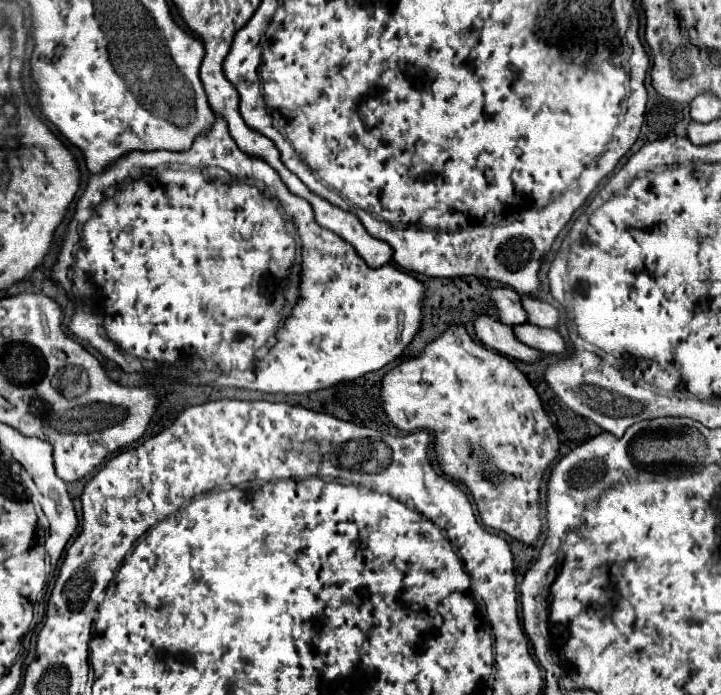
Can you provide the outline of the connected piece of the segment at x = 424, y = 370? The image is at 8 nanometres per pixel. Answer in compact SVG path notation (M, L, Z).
M450 326L440 338L412 360L392 368L382 380L382 400L388 418L400 430L426 430L434 434L434 452L450 478L466 484L486 526L532 544L542 528L538 488L548 464L558 456L558 432L528 378L502 354L474 342L462 326Z

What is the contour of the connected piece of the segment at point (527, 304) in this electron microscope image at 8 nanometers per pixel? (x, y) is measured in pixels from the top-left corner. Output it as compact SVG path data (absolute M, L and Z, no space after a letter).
M522 296L524 310L528 314L528 322L544 328L554 328L558 324L558 310L542 300L536 300L532 296Z

